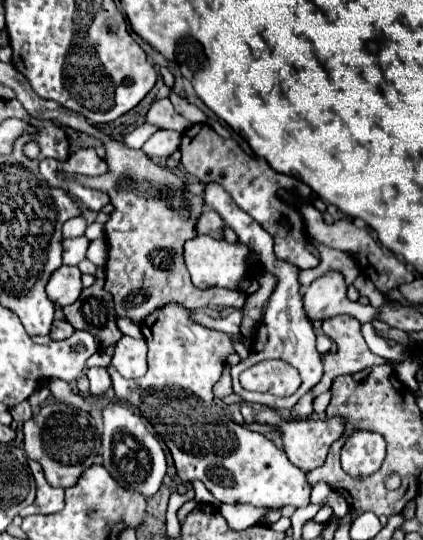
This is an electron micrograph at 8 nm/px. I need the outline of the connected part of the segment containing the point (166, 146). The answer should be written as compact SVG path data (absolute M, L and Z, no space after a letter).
M158 130L146 140L142 150L148 158L168 158L176 150L176 144L180 144L180 134L178 132Z

